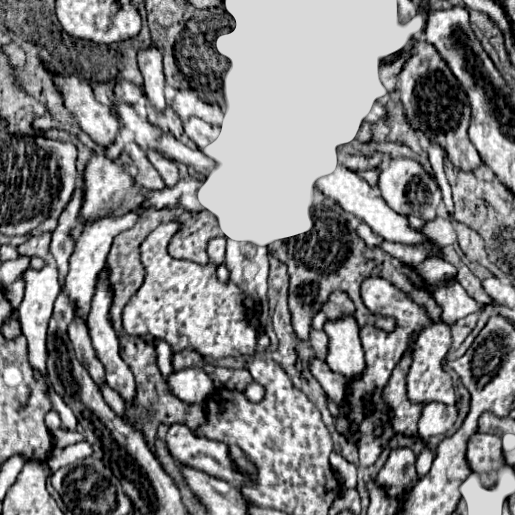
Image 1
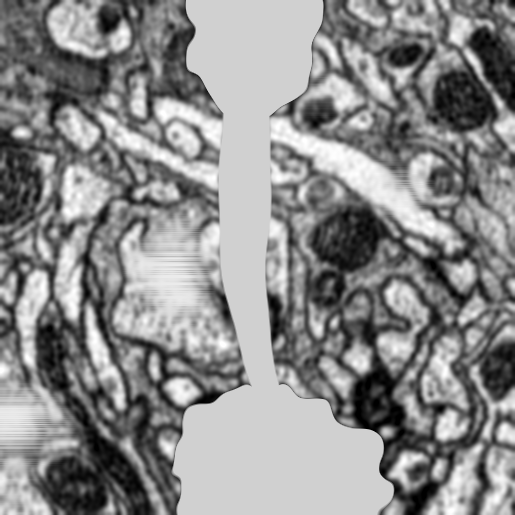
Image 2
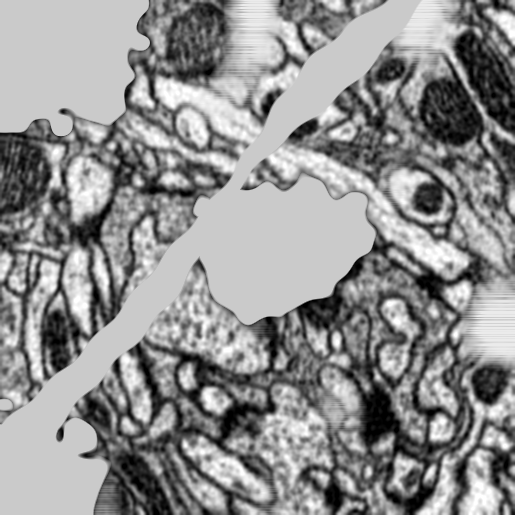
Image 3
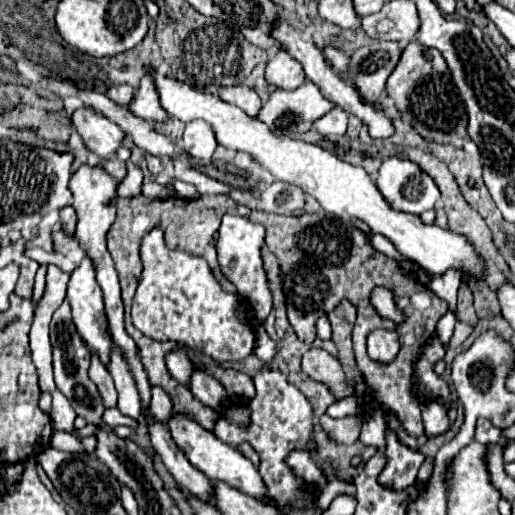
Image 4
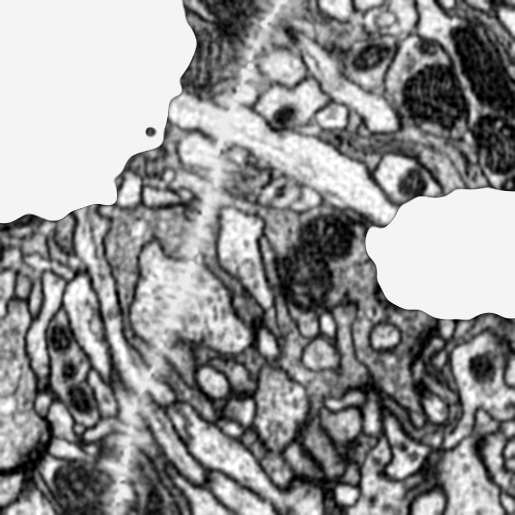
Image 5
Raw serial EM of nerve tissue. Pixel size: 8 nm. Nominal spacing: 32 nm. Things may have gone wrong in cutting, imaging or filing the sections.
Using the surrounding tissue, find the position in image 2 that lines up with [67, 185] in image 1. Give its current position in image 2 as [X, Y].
[48, 186]

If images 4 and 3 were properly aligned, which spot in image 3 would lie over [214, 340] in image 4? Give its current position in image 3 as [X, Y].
[229, 354]

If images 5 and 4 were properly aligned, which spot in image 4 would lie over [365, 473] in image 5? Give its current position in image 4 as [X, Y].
[363, 479]

